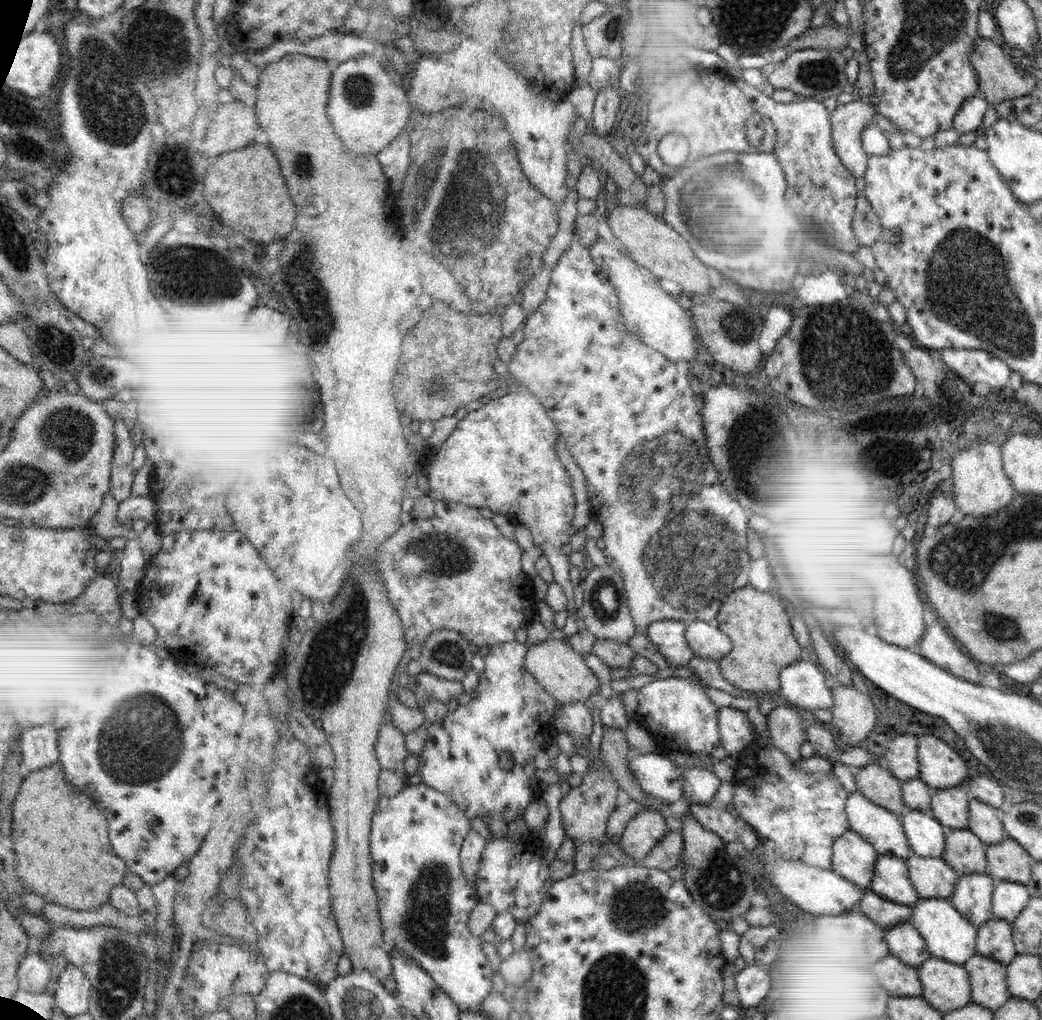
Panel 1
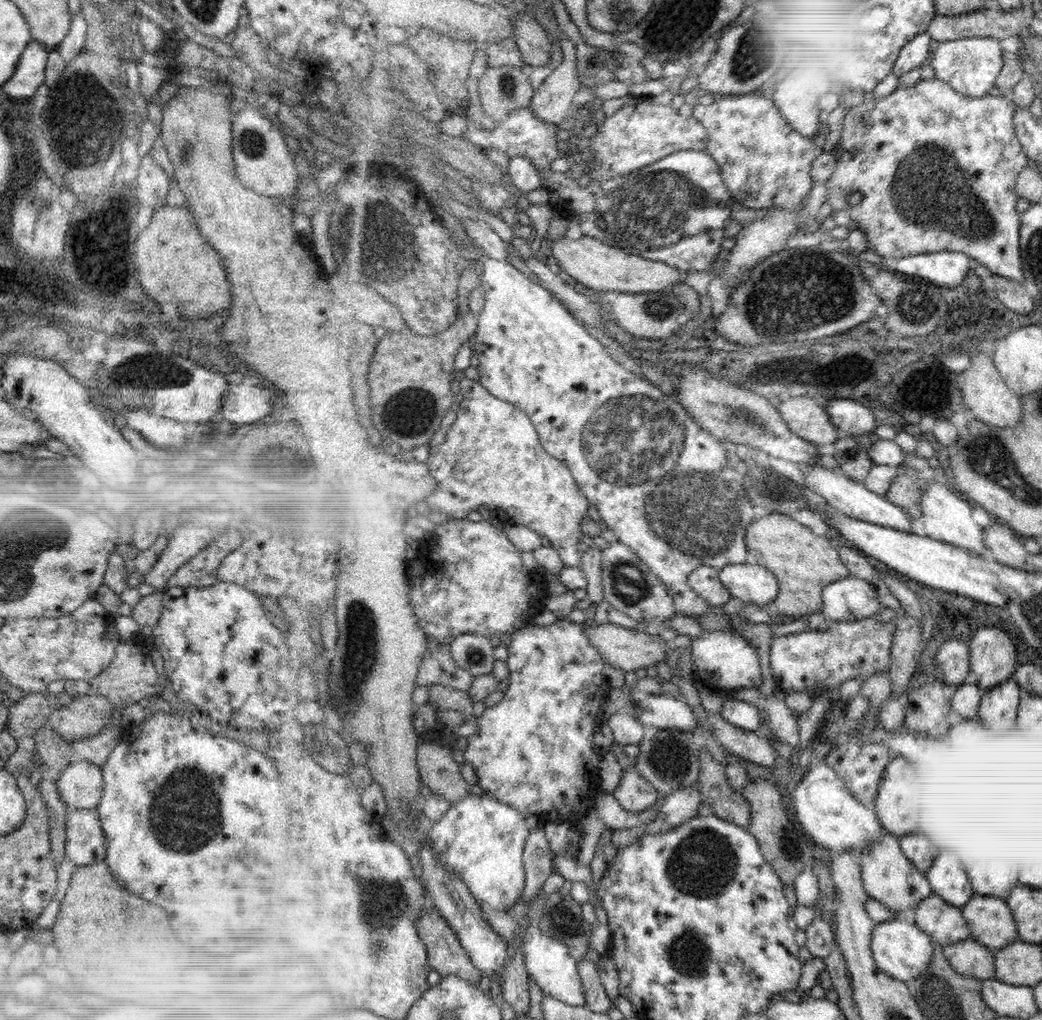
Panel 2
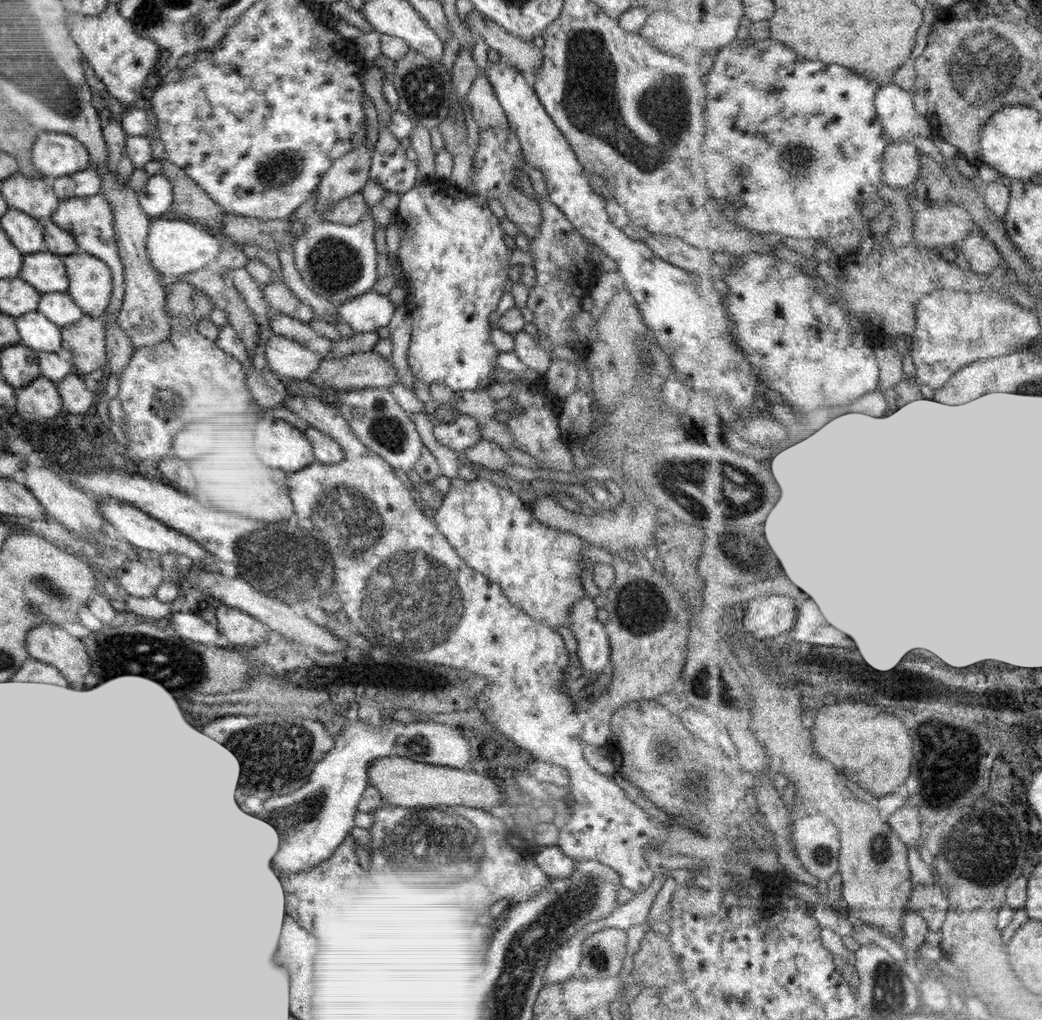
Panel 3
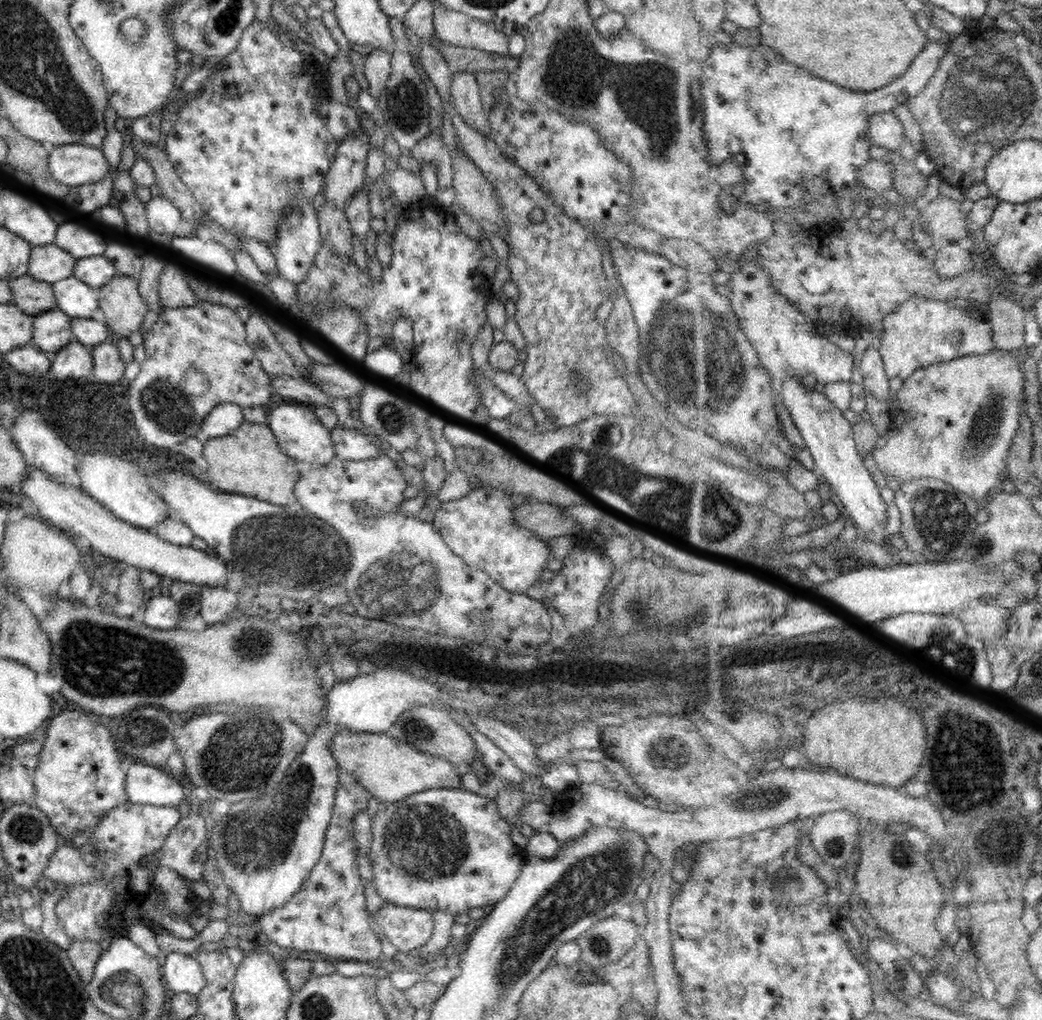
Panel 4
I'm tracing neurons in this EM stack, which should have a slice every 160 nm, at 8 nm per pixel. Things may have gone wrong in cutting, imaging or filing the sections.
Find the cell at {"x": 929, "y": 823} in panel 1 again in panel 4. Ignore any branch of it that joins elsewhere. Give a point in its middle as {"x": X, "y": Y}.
{"x": 76, "y": 300}

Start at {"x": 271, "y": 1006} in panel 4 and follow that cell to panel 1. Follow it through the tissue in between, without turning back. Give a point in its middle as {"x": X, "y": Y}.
{"x": 849, "y": 121}

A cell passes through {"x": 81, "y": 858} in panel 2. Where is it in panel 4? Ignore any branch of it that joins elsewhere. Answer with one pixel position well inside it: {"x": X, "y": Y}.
{"x": 887, "y": 131}

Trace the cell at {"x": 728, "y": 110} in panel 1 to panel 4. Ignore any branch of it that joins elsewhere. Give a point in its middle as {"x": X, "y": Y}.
{"x": 406, "y": 929}

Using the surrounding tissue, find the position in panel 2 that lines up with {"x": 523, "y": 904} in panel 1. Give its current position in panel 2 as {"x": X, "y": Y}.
{"x": 589, "y": 873}

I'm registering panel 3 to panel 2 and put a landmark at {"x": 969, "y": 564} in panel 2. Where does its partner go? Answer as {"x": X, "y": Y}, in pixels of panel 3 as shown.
{"x": 74, "y": 492}

